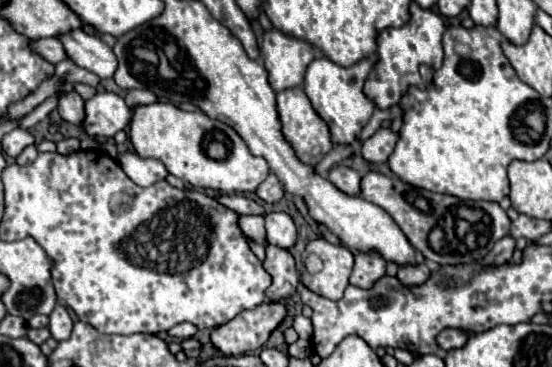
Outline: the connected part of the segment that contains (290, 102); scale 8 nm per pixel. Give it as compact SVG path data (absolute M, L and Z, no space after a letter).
M290 88L290 90L278 92L276 94L276 106L278 106L280 124L282 124L282 134L284 134L286 142L294 148L296 158L308 166L318 164L332 150L332 142L330 142L330 132L328 132L326 122L322 122L322 118L318 118L318 114L310 106L310 100L306 98L304 90L302 88Z

